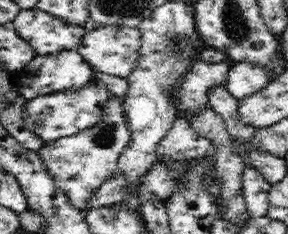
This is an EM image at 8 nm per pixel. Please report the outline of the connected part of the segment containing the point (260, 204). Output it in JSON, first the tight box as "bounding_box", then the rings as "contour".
{"bounding_box":[243,166,272,218],"contour":[[[246,166],[245,173],[243,174],[243,192],[251,218],[269,216],[271,209],[269,192],[271,187],[272,185],[267,184],[267,181],[263,179],[261,174]]]}

